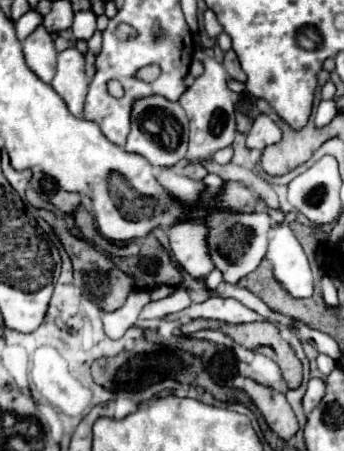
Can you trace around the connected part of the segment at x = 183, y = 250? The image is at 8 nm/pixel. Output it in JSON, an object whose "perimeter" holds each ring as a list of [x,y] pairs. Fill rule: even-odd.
{"perimeter":[[[202,211],[202,213],[192,213],[188,221],[182,221],[182,223],[178,223],[178,225],[174,225],[174,227],[170,229],[170,233],[168,233],[168,235],[170,235],[170,249],[172,249],[174,259],[178,261],[178,265],[180,265],[190,277],[194,277],[194,279],[198,279],[198,281],[206,279],[208,273],[214,269],[214,265],[212,265],[212,261],[210,261],[210,257],[208,257],[208,251],[206,251],[206,233],[208,233],[208,229],[206,229],[206,225],[202,223],[202,215],[204,215],[204,213],[206,213],[206,211]]]}

